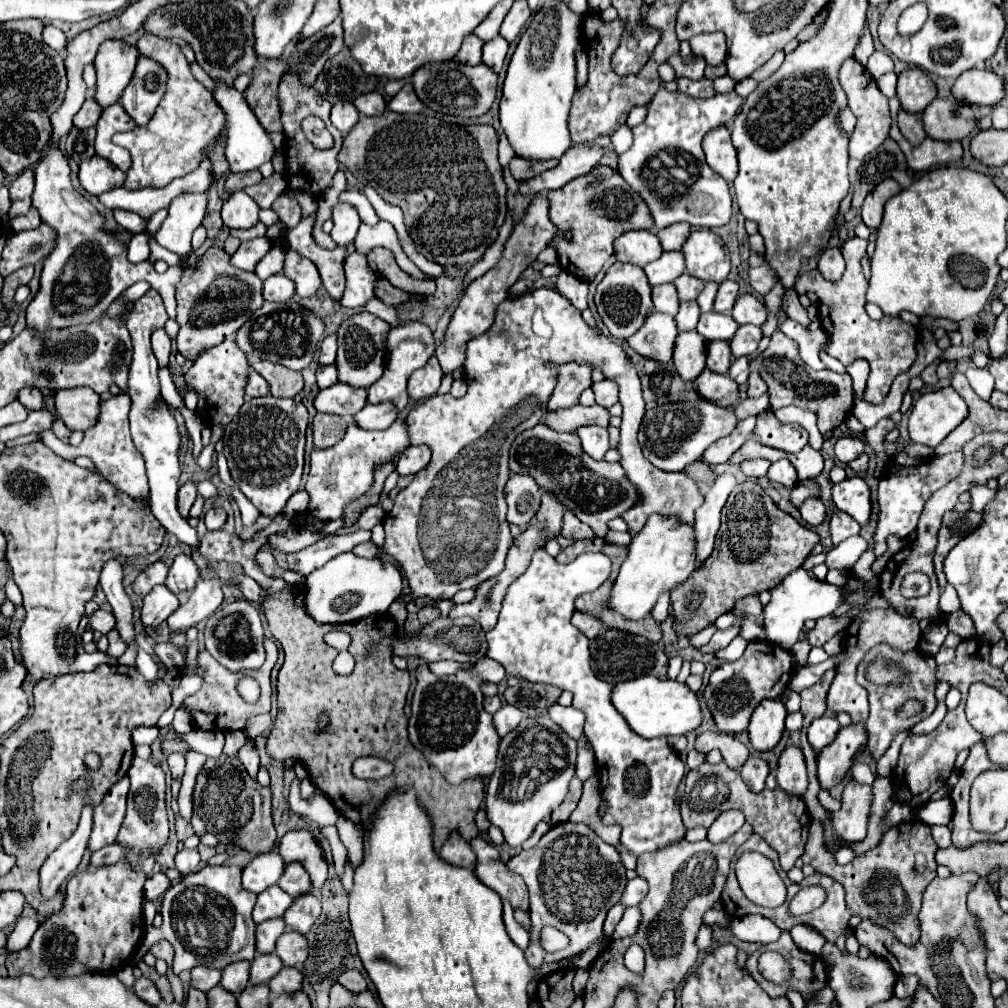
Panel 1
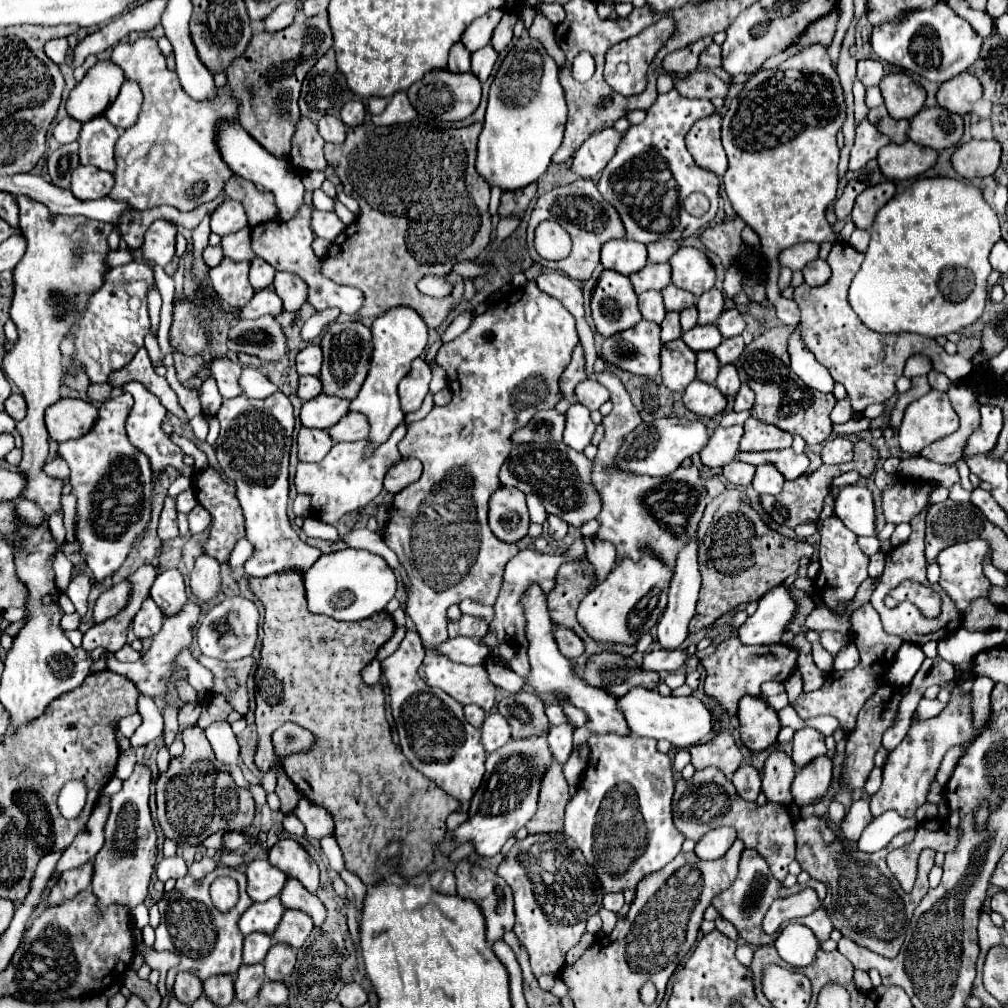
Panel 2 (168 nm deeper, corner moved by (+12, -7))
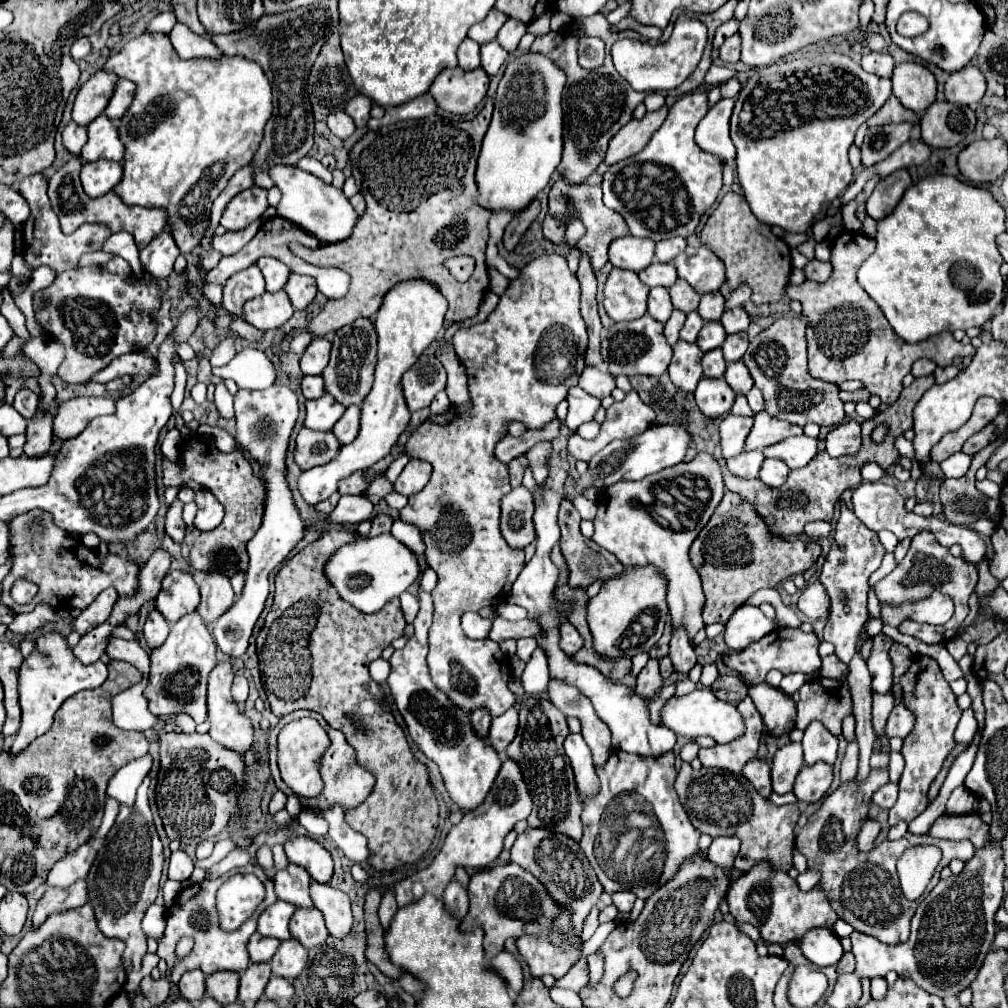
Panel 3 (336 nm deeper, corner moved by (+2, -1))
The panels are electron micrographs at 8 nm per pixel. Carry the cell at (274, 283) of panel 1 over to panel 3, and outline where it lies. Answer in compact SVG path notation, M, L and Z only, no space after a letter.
M283 289L275 293L265 291L263 295L247 301L243 307L243 319L261 331L277 329L291 315L293 315L293 305Z

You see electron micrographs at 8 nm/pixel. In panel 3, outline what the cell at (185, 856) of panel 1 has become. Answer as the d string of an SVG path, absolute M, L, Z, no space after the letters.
M175 851L169 861L169 879L187 881L193 873L193 859L185 851Z

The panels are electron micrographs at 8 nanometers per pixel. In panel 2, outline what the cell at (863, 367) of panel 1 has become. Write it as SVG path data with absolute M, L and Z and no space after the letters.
M849 399L837 401L837 405L831 411L831 421L833 423L847 423L851 419L851 403Z

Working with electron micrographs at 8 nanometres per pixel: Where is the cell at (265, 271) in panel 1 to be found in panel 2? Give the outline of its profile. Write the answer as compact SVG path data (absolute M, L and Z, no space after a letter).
M253 259L251 261L251 271L249 271L249 281L253 285L255 291L261 291L261 289L267 289L271 287L273 279L275 279L275 269L269 267L269 263L261 261L261 259Z

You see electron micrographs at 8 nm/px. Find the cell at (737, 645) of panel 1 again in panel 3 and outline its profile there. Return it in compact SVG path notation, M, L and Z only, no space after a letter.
M675 627L671 633L671 643L669 643L669 657L675 665L677 671L689 673L689 669L697 663L697 656L693 647L689 645L689 635L683 627Z

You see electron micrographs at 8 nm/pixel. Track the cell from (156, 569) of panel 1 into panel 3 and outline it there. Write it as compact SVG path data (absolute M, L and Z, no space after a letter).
M113 587L105 589L87 609L81 611L81 615L73 621L73 627L75 627L81 635L85 635L85 633L89 633L93 627L105 623L105 621L109 619L111 611L113 611L113 605L117 603L117 599L119 599L119 593L117 593Z

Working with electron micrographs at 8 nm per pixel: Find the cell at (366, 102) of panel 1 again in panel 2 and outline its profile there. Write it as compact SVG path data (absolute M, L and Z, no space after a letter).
M349 101L341 109L341 121L347 127L357 127L365 121L365 105L361 101Z

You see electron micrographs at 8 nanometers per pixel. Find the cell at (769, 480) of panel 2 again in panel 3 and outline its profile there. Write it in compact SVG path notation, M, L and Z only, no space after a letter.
M765 459L761 465L759 479L769 487L781 487L787 479L789 467L781 459Z

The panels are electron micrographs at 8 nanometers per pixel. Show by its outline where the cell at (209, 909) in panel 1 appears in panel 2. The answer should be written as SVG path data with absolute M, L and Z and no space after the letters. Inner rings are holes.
M219 865L217 871L209 873L207 877L203 877L201 881L185 875L177 881L175 887L179 893L173 895L169 901L159 901L159 911L161 911L161 923L155 929L155 949L157 951L173 951L181 957L181 963L173 969L169 969L167 973L167 991L173 989L173 981L175 975L179 971L189 971L195 977L199 977L201 981L213 977L213 975L235 975L237 969L241 967L241 945L243 945L243 935L239 931L239 917L243 915L243 911L247 907L253 905L253 901L247 895L247 879L245 873L233 867L225 867ZM219 875L229 875L233 879L237 879L239 883L239 893L241 899L235 905L235 909L227 913L219 913L209 897L209 887L213 883L215 877Z

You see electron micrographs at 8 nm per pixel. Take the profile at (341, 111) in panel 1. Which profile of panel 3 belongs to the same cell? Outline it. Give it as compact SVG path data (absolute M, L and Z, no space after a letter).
M345 111L331 113L331 117L327 117L327 127L331 129L333 135L341 139L349 139L355 133L355 123L351 121L351 117L347 117Z

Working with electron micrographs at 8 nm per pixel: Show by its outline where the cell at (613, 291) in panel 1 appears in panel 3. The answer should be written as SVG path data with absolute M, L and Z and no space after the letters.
M613 269L605 281L605 311L613 321L631 321L631 319L639 319L647 313L647 295L649 289L647 285L643 285L637 277L635 271L625 271L625 269Z

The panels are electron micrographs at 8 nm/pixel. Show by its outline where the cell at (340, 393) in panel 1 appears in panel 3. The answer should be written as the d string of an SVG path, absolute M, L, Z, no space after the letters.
M325 393L319 399L307 401L305 427L315 431L331 431L343 413L345 413L345 405L341 405L339 401L335 401L335 397Z

